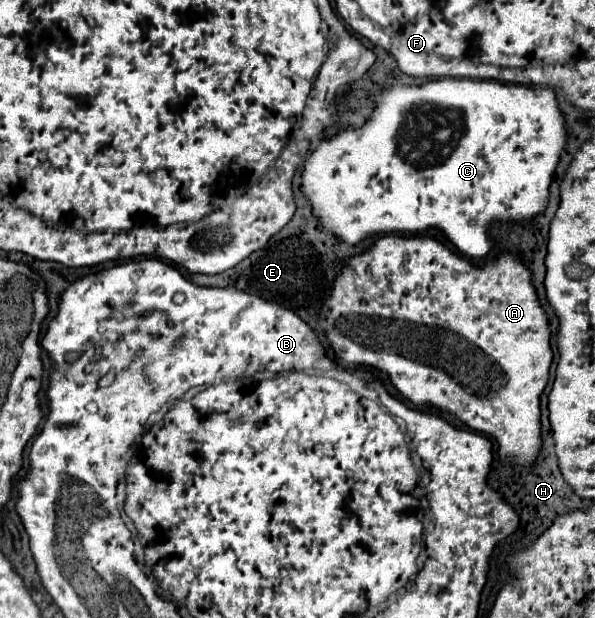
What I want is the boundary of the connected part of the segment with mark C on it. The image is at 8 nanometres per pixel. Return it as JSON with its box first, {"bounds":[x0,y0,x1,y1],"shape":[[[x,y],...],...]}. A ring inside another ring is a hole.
{"bounds":[302,79,566,259],"shape":[[[438,79],[438,81],[428,81],[424,85],[396,85],[380,95],[376,95],[376,109],[372,117],[358,129],[342,131],[330,141],[320,141],[316,151],[306,159],[304,163],[304,173],[302,173],[302,191],[312,203],[314,211],[320,217],[322,227],[328,227],[334,235],[338,235],[346,243],[358,243],[372,233],[378,231],[404,231],[404,233],[420,233],[430,227],[444,231],[444,235],[458,247],[458,251],[466,257],[482,259],[490,251],[492,243],[488,237],[488,225],[492,219],[500,221],[524,221],[534,217],[546,207],[548,201],[548,185],[550,177],[554,175],[554,169],[558,165],[560,153],[566,143],[566,125],[564,117],[558,109],[558,101],[554,91],[542,89],[542,87],[524,87],[524,85],[508,85],[508,83],[498,83],[498,81],[470,81],[470,79]]]}

